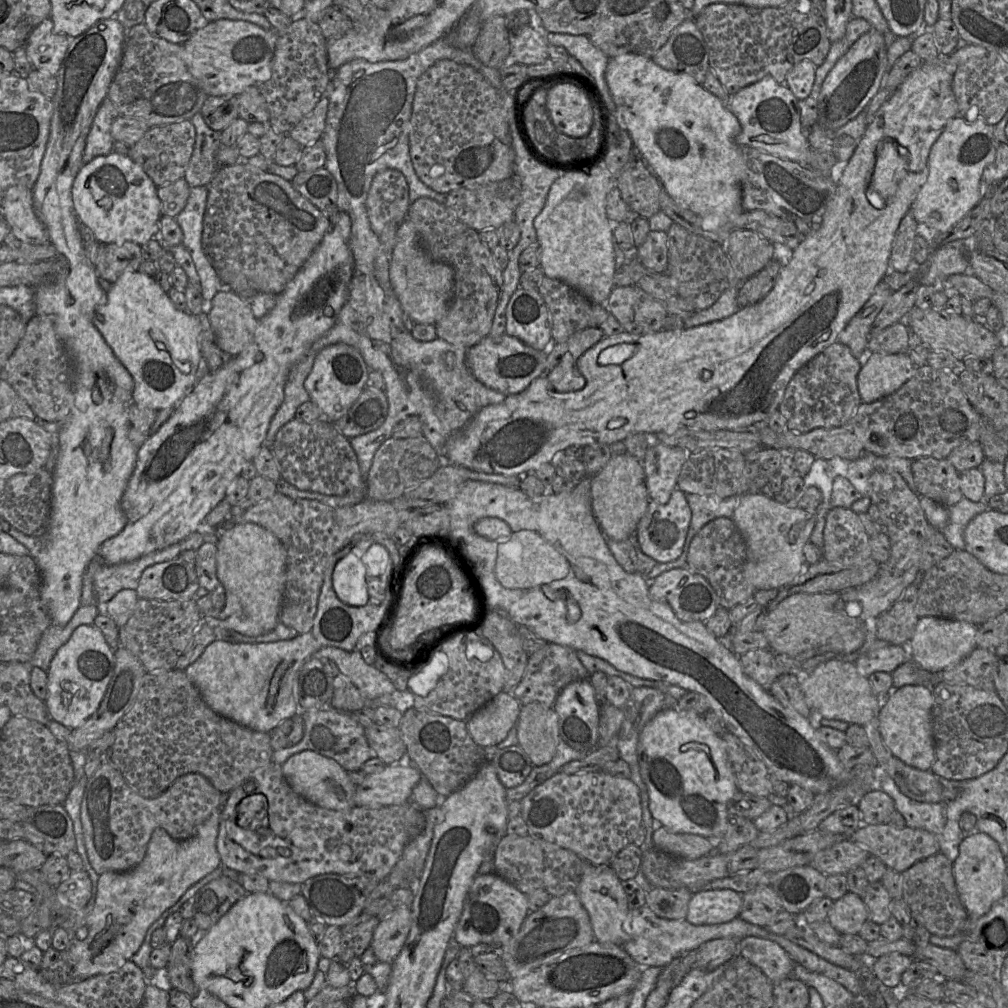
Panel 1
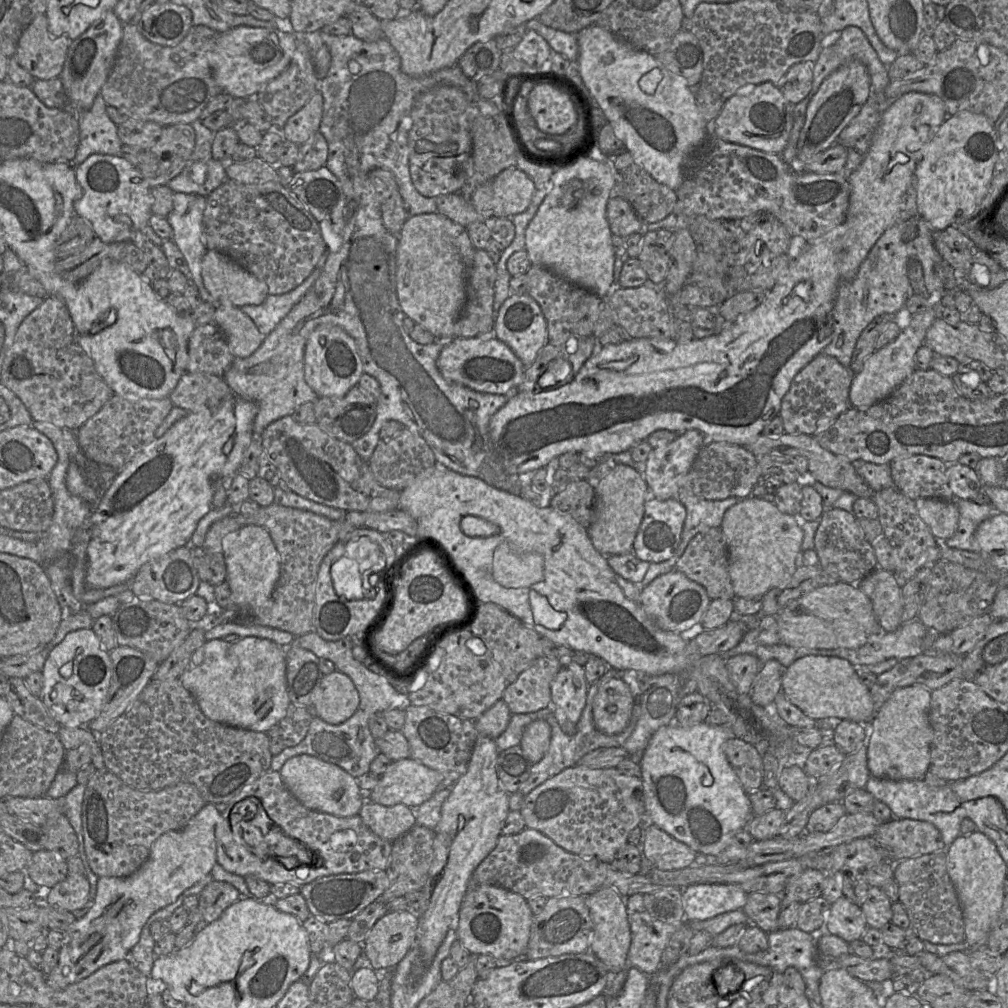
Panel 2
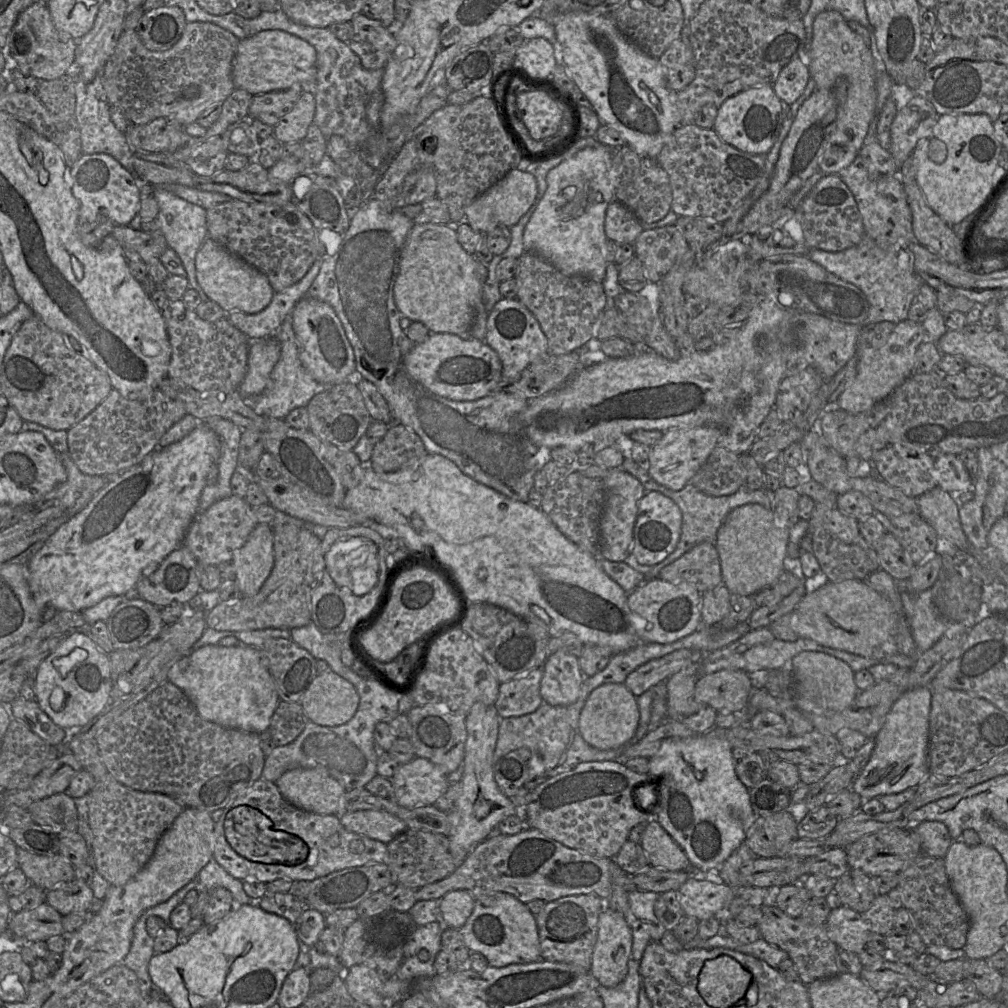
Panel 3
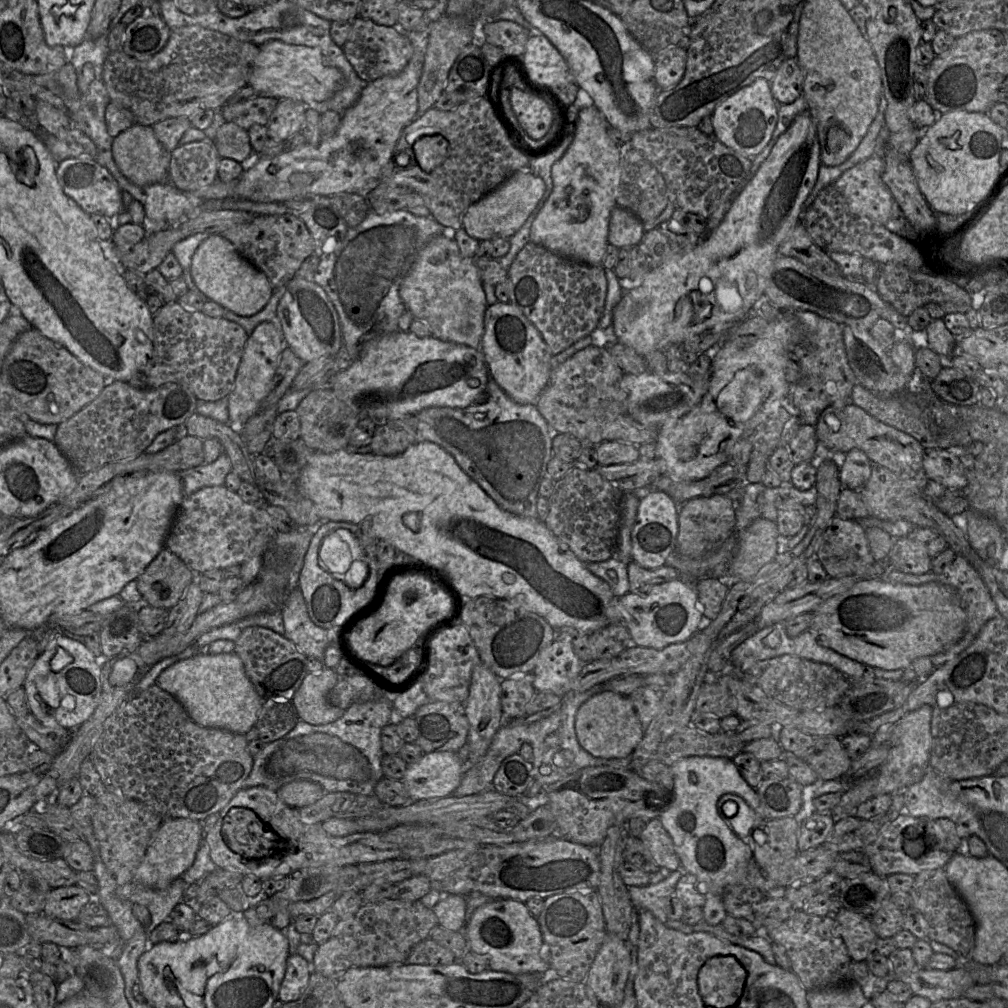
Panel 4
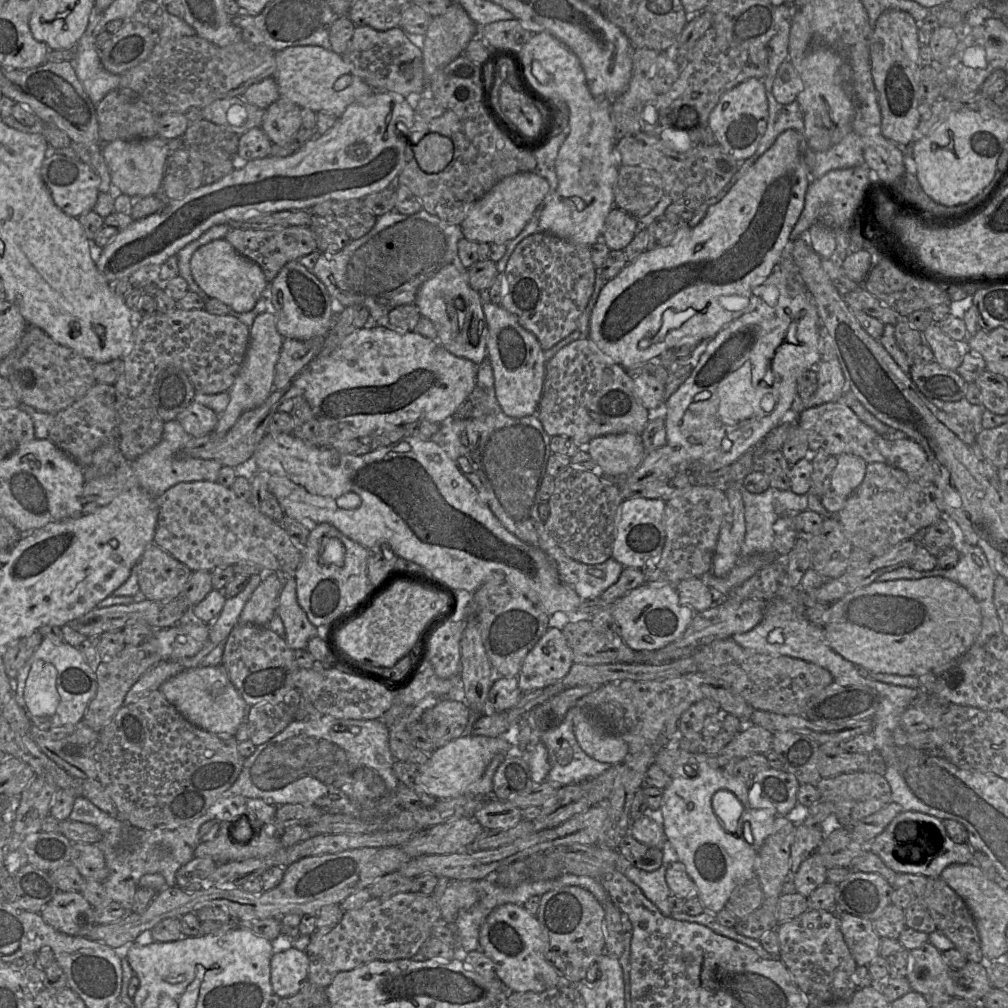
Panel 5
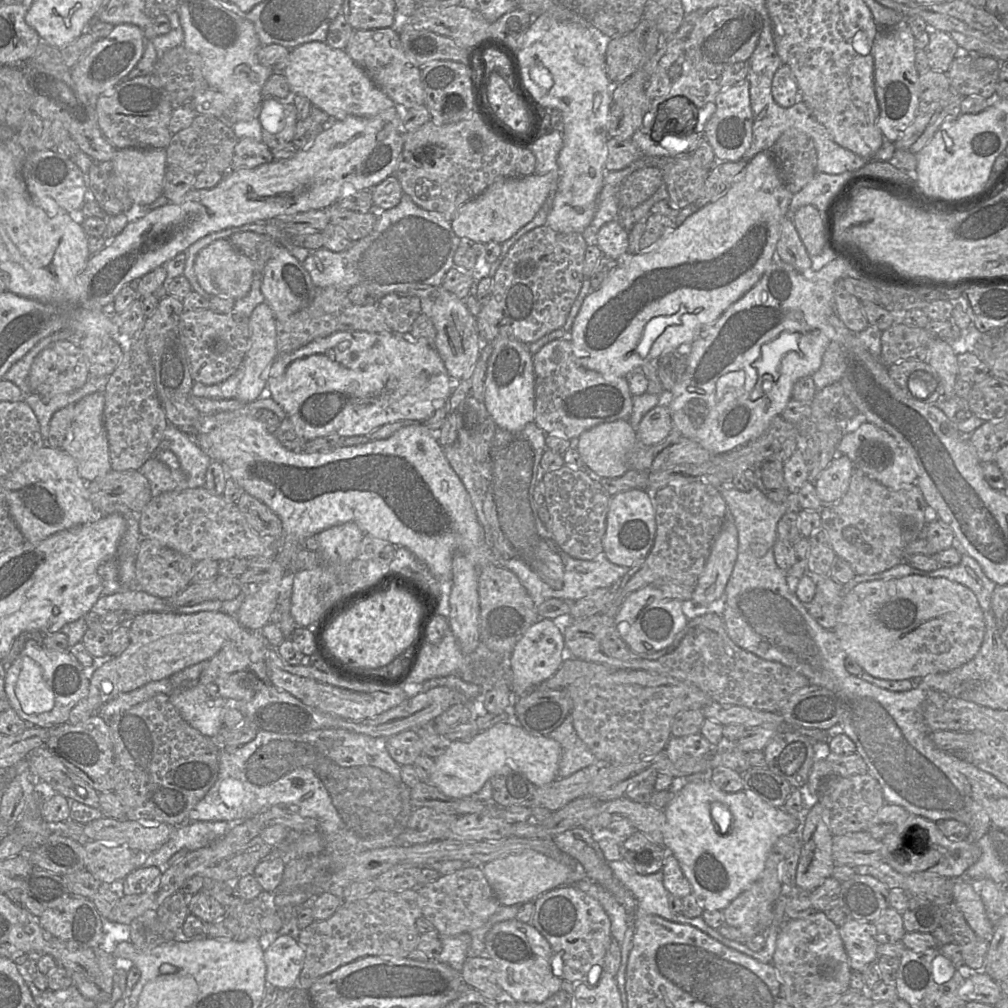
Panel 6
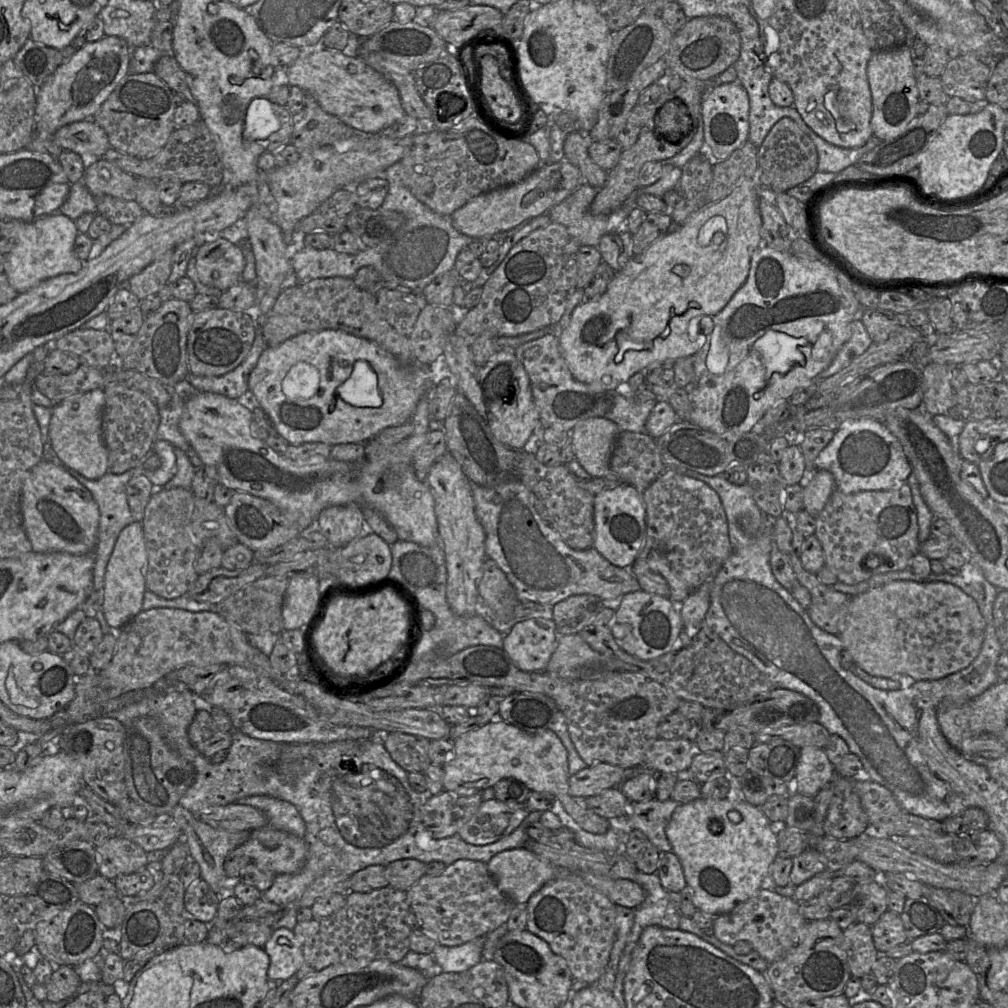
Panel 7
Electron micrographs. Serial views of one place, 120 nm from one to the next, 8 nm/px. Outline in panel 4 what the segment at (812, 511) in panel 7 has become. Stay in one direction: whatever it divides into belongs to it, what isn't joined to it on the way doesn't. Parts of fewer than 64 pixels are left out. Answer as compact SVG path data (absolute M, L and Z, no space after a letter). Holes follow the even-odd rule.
M851 449L844 455L844 461L838 470L842 487L860 490L870 476L872 462L859 449Z

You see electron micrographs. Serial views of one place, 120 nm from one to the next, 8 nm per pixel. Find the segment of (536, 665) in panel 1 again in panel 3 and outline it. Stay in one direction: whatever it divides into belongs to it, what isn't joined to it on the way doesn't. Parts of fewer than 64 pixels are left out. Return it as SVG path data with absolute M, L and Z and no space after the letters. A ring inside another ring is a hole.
M542 667L534 668L523 676L514 678L505 683L501 683L499 687L499 694L494 704L499 717L519 717L537 710L544 702L540 693L540 684L542 677Z

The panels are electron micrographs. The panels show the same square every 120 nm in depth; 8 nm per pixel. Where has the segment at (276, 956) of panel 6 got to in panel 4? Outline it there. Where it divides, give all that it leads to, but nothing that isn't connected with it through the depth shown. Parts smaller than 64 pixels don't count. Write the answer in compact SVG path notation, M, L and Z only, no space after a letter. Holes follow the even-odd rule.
M298 953L290 954L286 961L286 971L278 999L283 1003L298 1000L308 986L311 973L311 964Z

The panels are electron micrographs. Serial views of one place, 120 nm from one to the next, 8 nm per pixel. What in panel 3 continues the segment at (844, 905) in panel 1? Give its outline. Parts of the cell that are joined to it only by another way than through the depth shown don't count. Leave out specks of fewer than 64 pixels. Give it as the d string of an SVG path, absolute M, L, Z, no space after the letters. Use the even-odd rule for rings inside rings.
M844 905L830 911L825 927L839 949L855 954L866 947L871 933L863 915Z

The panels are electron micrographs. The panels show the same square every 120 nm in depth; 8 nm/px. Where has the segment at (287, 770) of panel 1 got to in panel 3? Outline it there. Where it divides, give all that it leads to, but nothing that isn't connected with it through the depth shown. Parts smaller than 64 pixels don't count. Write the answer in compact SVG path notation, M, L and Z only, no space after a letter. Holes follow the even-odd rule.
M296 768L276 781L283 797L305 811L336 815L346 789L325 768Z

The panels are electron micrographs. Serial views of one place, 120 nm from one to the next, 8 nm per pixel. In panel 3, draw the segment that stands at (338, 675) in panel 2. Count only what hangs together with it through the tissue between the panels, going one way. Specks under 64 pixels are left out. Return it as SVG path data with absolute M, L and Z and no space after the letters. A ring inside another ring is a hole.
M328 670L313 679L300 704L311 722L335 727L353 718L359 701L359 694L353 684Z

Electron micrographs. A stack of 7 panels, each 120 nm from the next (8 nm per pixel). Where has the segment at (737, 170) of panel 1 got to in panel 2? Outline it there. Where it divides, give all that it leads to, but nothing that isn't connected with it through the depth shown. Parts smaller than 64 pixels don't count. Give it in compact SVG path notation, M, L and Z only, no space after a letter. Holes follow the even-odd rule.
M593 24L588 26L576 34L578 43L578 58L576 60L581 78L584 85L589 90L591 96L597 101L599 107L605 114L608 124L610 124L616 136L623 141L626 150L630 152L634 161L646 170L658 182L677 190L685 179L684 169L692 152L703 145L706 141L708 132L708 123L702 116L695 97L694 89L690 88L684 77L667 69L655 55L641 49L637 49L623 40L616 37L607 29Z

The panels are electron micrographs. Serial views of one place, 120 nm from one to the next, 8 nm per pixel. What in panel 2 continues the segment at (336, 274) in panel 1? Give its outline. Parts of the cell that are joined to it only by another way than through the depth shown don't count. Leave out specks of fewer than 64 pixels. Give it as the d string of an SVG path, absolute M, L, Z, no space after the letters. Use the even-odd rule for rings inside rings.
M239 396L225 400L217 409L188 412L160 438L136 454L116 474L95 505L87 546L86 583L109 588L129 583L146 563L190 544L198 522L212 509L213 481L238 473L246 448L253 439L253 421L257 405Z

